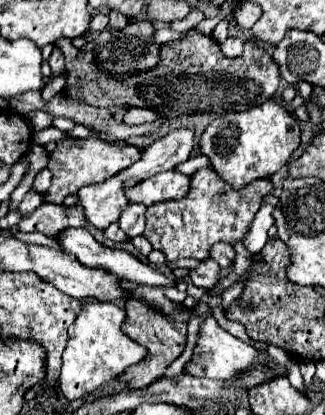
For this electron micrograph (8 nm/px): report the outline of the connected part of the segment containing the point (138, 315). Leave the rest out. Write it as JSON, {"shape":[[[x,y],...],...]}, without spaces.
{"shape":[[[126,299],[126,323],[124,323],[124,329],[126,329],[126,335],[130,339],[134,339],[136,343],[140,343],[140,345],[144,345],[148,349],[146,359],[140,361],[138,365],[126,369],[126,373],[120,377],[120,381],[126,381],[128,387],[132,387],[132,389],[144,389],[152,381],[156,381],[158,377],[162,377],[164,371],[166,371],[166,367],[186,347],[186,329],[188,329],[188,323],[174,321],[174,319],[166,317],[164,313],[160,313],[158,309],[152,309],[142,299]]]}

